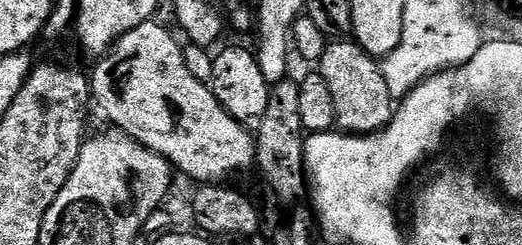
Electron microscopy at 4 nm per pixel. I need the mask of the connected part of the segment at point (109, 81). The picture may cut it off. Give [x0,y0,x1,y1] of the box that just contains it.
[90,20,256,184]

